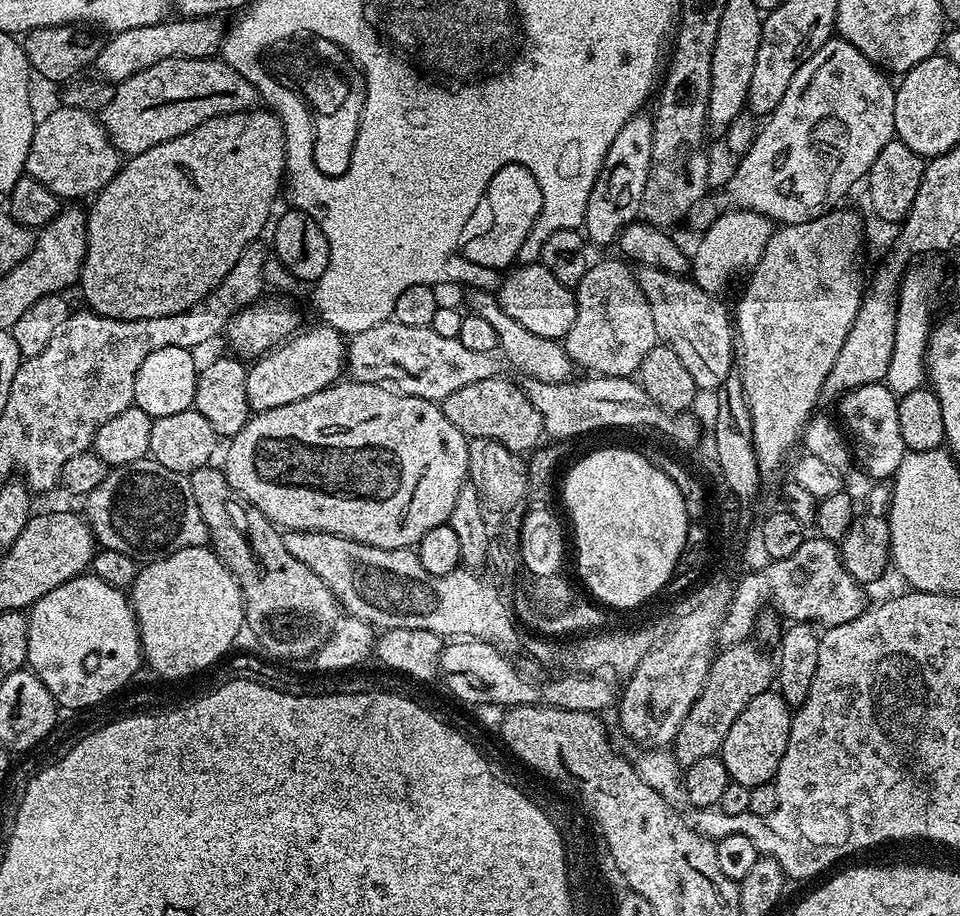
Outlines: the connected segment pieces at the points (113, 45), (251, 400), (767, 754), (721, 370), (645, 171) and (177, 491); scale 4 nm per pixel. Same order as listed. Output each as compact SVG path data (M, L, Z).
M216 16L203 17L201 21L179 18L168 23L155 23L148 26L138 26L134 30L113 32L100 45L100 53L95 58L94 68L97 68L101 81L119 82L134 74L149 68L159 60L185 56L195 60L212 58L221 51L226 35L223 19Z
M323 322L317 324L317 328L305 327L297 331L295 336L264 353L253 363L256 365L248 368L246 398L253 413L259 414L302 398L310 398L310 394L318 394L318 390L326 390L341 379L346 368L345 337Z
M767 690L751 699L742 714L735 718L718 753L722 762L726 762L731 783L753 788L775 781L782 754L786 754L786 746L790 742L793 715L793 709L776 690Z
M643 266L637 267L635 273L646 302L650 302L657 337L682 358L682 366L690 370L690 378L694 378L701 393L715 393L716 378L727 378L734 372L734 316L730 308L717 293L702 290L687 275L675 276Z
M644 115L632 116L624 123L622 130L618 130L618 138L614 138L610 150L606 152L602 170L594 182L594 190L590 190L582 228L593 245L613 245L626 225L637 223L641 215L646 194L646 178L650 174L650 150L654 146L652 116Z
M151 458L113 467L105 479L86 495L82 515L101 549L116 550L137 562L161 560L178 550L203 548L209 543L208 527L202 522L202 510L198 510L198 502L194 502L194 490L190 490L187 475L166 470L166 466Z

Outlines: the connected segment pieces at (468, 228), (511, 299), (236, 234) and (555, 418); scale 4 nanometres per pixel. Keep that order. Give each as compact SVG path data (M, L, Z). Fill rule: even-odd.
M521 164L502 166L502 170L490 178L482 198L474 206L474 214L470 214L466 226L462 226L464 232L492 232L488 236L472 240L468 244L468 256L497 270L505 269L503 267L506 265L509 267L517 259L530 230L537 227L543 211L542 190L534 174L530 174L530 170Z
M523 264L513 267L499 283L498 299L500 308L514 318L530 334L538 334L538 338L563 341L567 336L570 326L574 326L576 317L576 293L571 288L562 286L550 270L546 270L543 264ZM513 271L513 272L512 272ZM512 272L512 273L510 273Z
M257 106L247 112L231 112L225 116L215 116L202 126L194 126L192 132L182 134L178 138L170 138L142 154L131 157L121 167L119 174L112 179L100 192L97 192L91 201L92 209L87 209L88 217L88 248L85 250L84 264L81 266L78 289L84 295L89 309L106 318L119 320L141 320L142 318L166 318L170 314L182 314L190 310L202 298L206 298L234 270L238 258L261 239L260 231L267 229L268 215L272 212L272 203L276 195L281 195L282 181L285 179L284 171L284 125L275 111L264 106Z
M593 375L588 380L573 378L562 382L538 382L525 379L522 387L526 398L534 402L534 410L542 414L544 430L557 441L567 441L583 432L596 432L599 428L636 428L662 416L635 379L626 376Z

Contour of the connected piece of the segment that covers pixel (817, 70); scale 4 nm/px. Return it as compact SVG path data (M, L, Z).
M833 38L824 43L815 54L806 62L802 62L802 66L798 66L798 74L794 74L794 78L790 78L790 87L787 88L786 94L782 94L782 102L778 102L778 106L763 121L764 129L755 133L754 139L748 145L746 151L739 157L740 165L732 172L732 177L728 180L728 185L724 188L721 196L713 195L711 198L699 200L694 206L694 210L688 215L687 223L693 224L697 228L697 233L707 233L708 227L715 222L716 217L720 215L722 210L743 210L745 212L756 212L760 216L766 216L769 220L777 225L785 224L801 224L807 220L816 220L820 216L825 216L837 207L836 204L856 183L863 181L867 177L870 166L874 166L874 158L878 158L882 146L886 146L893 140L896 134L894 126L894 98L896 90L893 81L888 81L889 77L872 61L866 58L866 54L862 54L862 50L858 50L850 42L839 38Z

